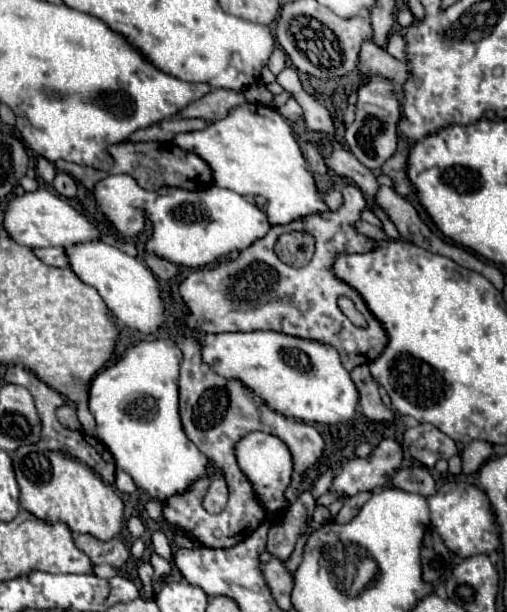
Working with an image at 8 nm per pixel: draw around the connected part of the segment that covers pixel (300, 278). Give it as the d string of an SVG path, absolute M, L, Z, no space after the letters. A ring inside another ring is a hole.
M347 185L343 187L343 207L339 211L327 211L327 213L317 213L309 215L303 219L297 219L289 225L275 225L269 229L269 233L255 241L249 249L235 253L231 259L223 259L215 269L199 269L193 271L179 287L179 293L183 295L183 301L189 305L189 329L197 329L203 333L231 333L231 331L241 331L241 325L235 321L239 313L243 311L253 311L269 301L275 299L285 299L285 297L299 297L303 295L307 301L305 309L299 309L301 315L309 321L309 325L291 325L291 335L303 337L303 339L315 339L333 345L347 371L353 371L355 367L363 363L375 361L383 349L387 347L387 333L383 325L375 319L375 315L367 309L365 301L361 295L341 281L333 273L333 263L339 253L367 253L375 249L375 241L369 239L367 235L357 233L355 223L361 219L361 211L367 209L367 199L361 193L359 187ZM289 231L311 231L315 237L315 255L313 259L301 267L287 267L285 263L279 261L279 257L273 253L273 245L281 233ZM347 295L353 299L357 309L363 313L367 319L369 327L359 329L355 327L337 307L337 297Z

